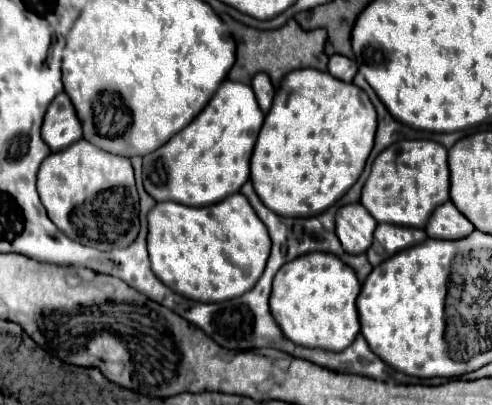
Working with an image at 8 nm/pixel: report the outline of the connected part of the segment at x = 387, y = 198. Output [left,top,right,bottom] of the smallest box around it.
[360,139,450,229]

